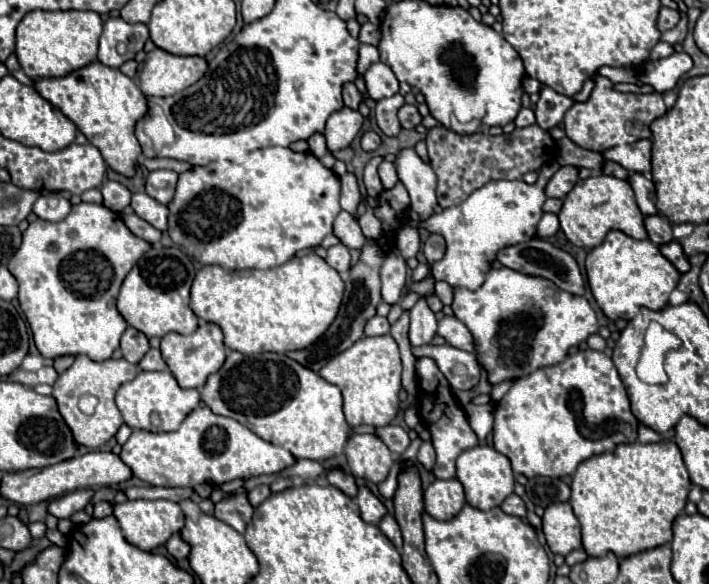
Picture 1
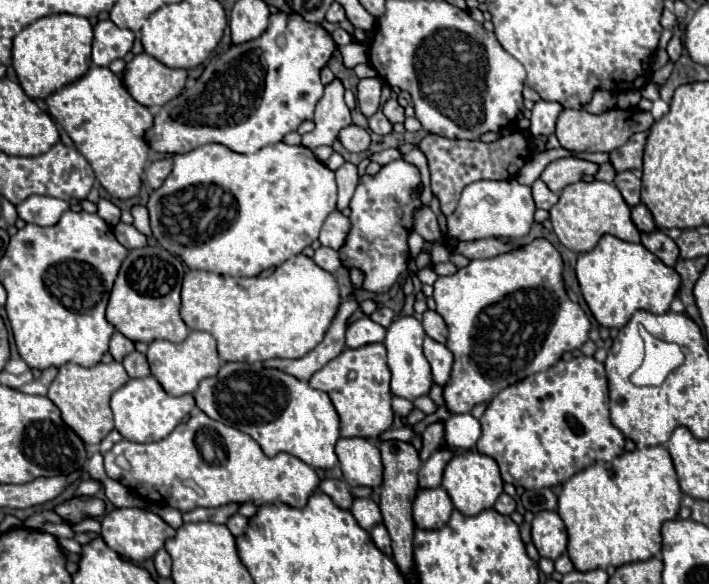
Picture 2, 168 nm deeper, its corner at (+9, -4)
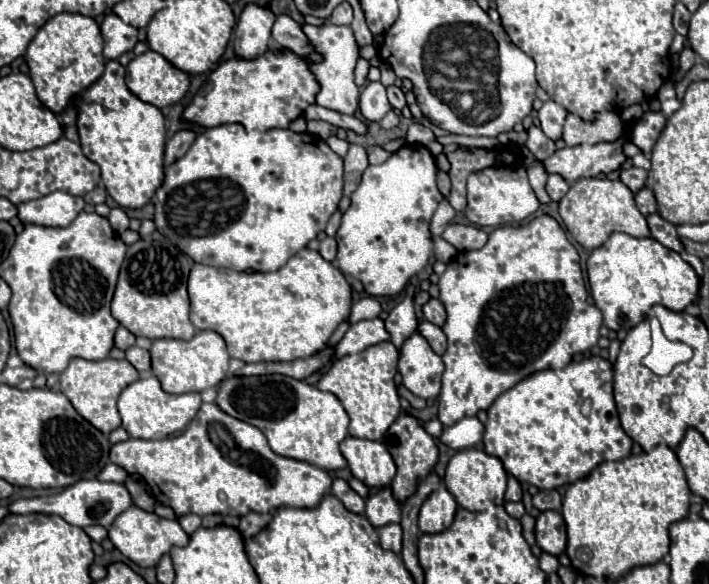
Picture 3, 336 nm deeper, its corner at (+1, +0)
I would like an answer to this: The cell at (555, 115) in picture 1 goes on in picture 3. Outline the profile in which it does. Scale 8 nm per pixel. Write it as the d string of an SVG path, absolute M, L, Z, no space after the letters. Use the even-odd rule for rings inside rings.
M548 100L544 102L544 106L538 110L538 118L540 118L540 128L544 130L544 134L552 140L558 140L562 136L562 126L564 126L564 118L566 118L566 108Z

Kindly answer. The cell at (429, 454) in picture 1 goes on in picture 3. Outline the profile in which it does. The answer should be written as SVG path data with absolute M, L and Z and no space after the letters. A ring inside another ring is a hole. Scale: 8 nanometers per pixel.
M538 216L528 226L502 226L502 228L496 228L494 232L490 232L490 240L484 248L470 250L470 252L460 252L456 258L450 260L448 268L440 276L438 288L440 288L440 302L444 304L444 308L448 312L446 324L442 326L442 330L448 338L448 350L442 356L442 360L446 364L446 370L442 374L442 392L440 392L440 404L438 404L438 420L442 422L444 428L456 424L464 416L476 416L478 410L488 410L488 406L500 394L504 394L506 390L516 386L522 378L526 378L534 372L540 372L544 368L562 368L562 366L566 366L572 360L572 354L578 354L578 352L584 352L584 350L592 348L600 338L598 330L602 326L602 312L594 304L588 302L578 252L572 246L572 242L566 238L566 232L560 228L560 224L550 216Z

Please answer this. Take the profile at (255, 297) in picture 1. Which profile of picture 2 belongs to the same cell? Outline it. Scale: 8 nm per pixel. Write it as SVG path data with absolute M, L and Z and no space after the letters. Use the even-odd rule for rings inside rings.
M304 254L292 256L278 266L270 276L232 278L204 270L188 270L182 282L182 308L180 316L190 330L210 332L218 342L218 356L224 362L262 362L270 358L302 358L314 350L340 306L340 292L334 276Z

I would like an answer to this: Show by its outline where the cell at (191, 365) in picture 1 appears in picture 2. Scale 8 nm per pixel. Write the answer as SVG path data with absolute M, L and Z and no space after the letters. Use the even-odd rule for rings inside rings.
M188 328L188 338L180 344L172 344L168 340L154 340L148 346L146 352L152 376L160 382L166 394L170 396L182 396L182 394L192 394L200 380L216 376L220 370L220 358L216 352L216 340L204 332L204 330L190 330Z

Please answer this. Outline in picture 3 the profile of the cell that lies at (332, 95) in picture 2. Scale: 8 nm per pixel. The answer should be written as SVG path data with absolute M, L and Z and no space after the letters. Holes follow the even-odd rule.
M304 24L302 30L306 32L314 48L324 56L322 64L310 62L310 68L320 82L320 94L316 96L316 104L340 114L354 114L358 110L358 86L354 84L354 68L358 62L358 42L354 38L352 28L336 26L336 24L324 24L324 26Z

